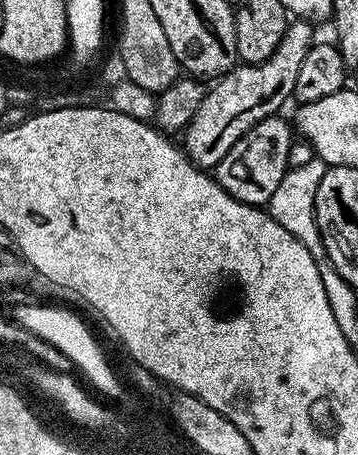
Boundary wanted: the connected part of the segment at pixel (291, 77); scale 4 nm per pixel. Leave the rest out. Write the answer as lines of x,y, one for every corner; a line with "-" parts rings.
294,20
287,28
279,47
258,65
238,64
216,82
217,85
206,92
195,119
183,130
183,148
189,160
198,169
213,171
218,163
229,152
231,147
240,141
240,137
260,120
282,112
285,100
293,97
295,79
299,67
307,55
310,45
314,44
314,26
308,20

